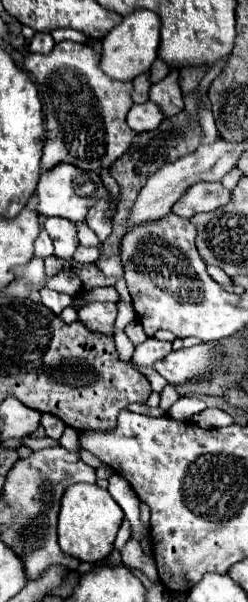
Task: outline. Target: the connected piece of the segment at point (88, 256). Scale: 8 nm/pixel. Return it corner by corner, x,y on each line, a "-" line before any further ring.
79,246
73,258
79,260
79,262
87,262
87,264
91,264
91,262
97,260
97,256
99,256
99,248
83,248
83,246

